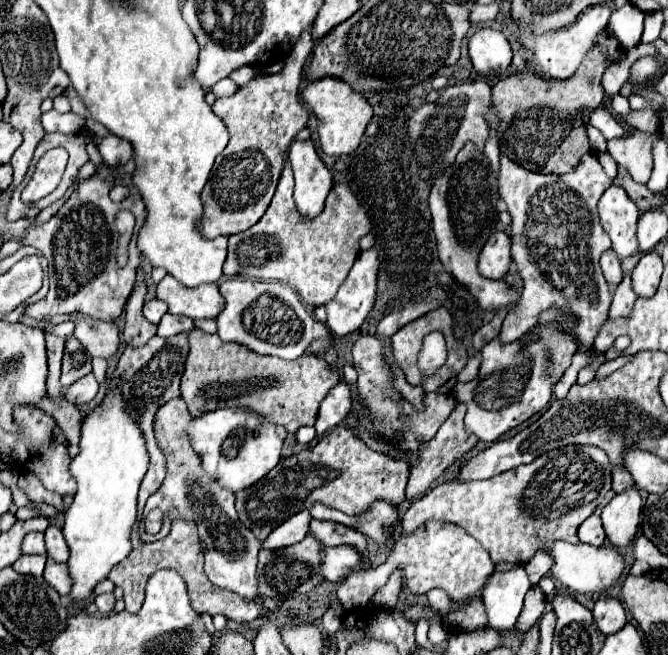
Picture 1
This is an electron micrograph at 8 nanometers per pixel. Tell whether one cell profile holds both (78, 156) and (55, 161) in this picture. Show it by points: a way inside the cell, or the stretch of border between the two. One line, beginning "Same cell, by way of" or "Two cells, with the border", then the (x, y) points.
Two cells, with the border (37, 203), (46, 196), (49, 196), (60, 185), (67, 161), (69, 160), (69, 154), (64, 149), (54, 148), (44, 154)

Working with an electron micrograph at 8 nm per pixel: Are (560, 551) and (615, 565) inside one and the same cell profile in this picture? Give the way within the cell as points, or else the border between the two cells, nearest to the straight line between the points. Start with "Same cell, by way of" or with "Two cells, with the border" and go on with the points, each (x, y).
Same cell, by way of (588, 561)

